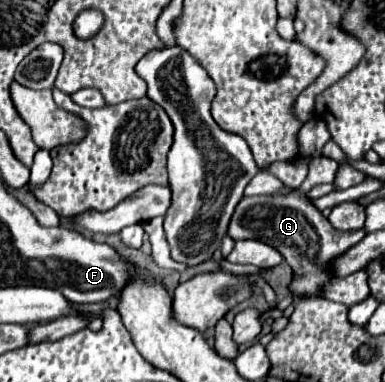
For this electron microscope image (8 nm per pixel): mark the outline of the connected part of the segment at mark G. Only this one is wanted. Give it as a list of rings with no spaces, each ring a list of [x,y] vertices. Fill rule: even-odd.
[[[304,182],[298,192],[292,194],[272,194],[272,196],[244,196],[232,216],[232,222],[228,226],[228,236],[234,240],[252,238],[266,242],[274,246],[292,268],[292,280],[288,282],[288,290],[296,298],[318,298],[322,288],[334,278],[330,272],[332,260],[348,252],[352,246],[356,246],[362,236],[366,236],[364,230],[356,232],[338,232],[332,228],[332,224],[322,218],[322,214],[312,206],[308,198],[304,198],[304,192],[310,190],[310,184]]]

